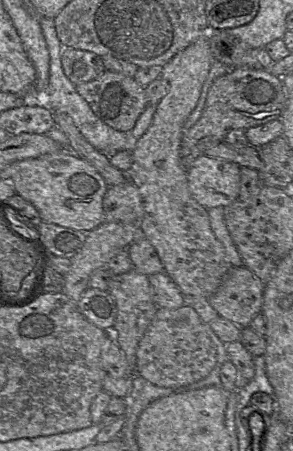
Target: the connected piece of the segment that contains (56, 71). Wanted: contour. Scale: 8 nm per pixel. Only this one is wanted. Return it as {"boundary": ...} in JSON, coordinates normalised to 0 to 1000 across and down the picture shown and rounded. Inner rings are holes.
{"boundary":[[[140,38],[137,58],[171,120],[167,186],[147,217],[154,231],[177,248],[218,248],[232,253],[280,302],[338,337],[379,346],[416,333],[451,335],[457,310],[447,306],[444,295],[399,290],[352,273],[317,251],[304,231],[266,208],[256,188],[222,166],[208,140],[212,95],[195,80],[184,44]]]}

